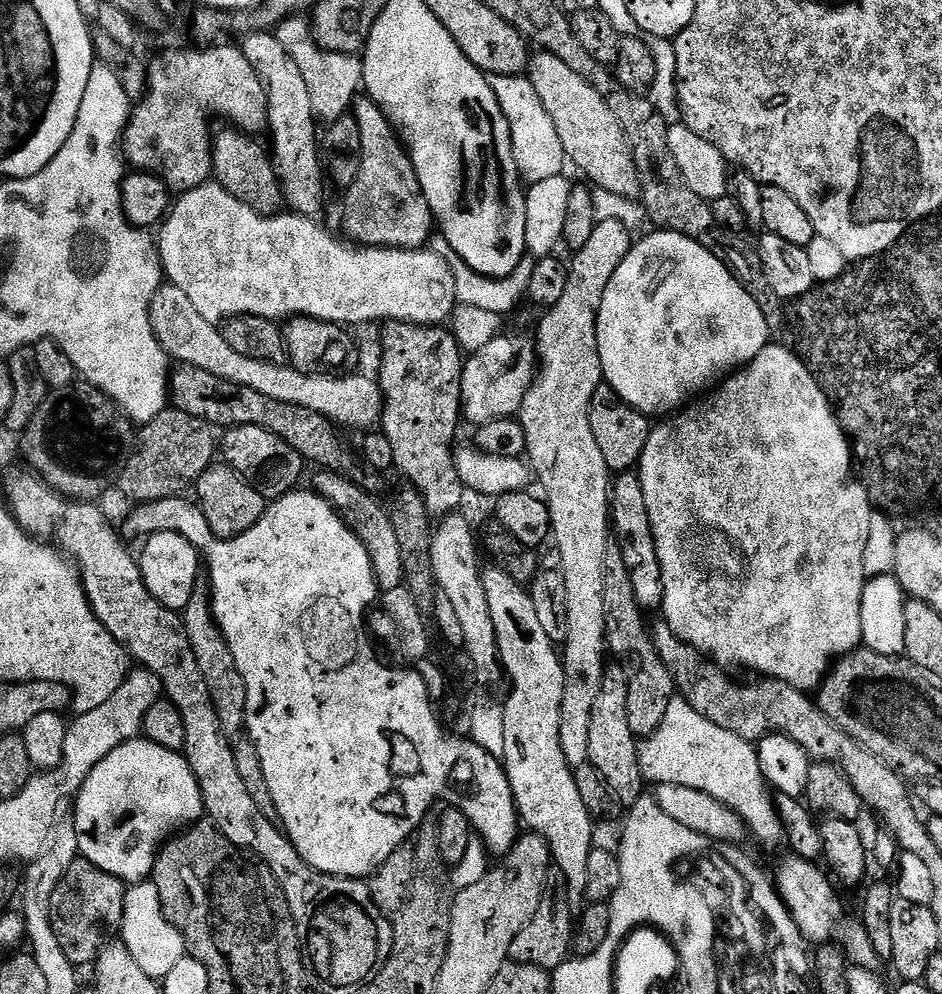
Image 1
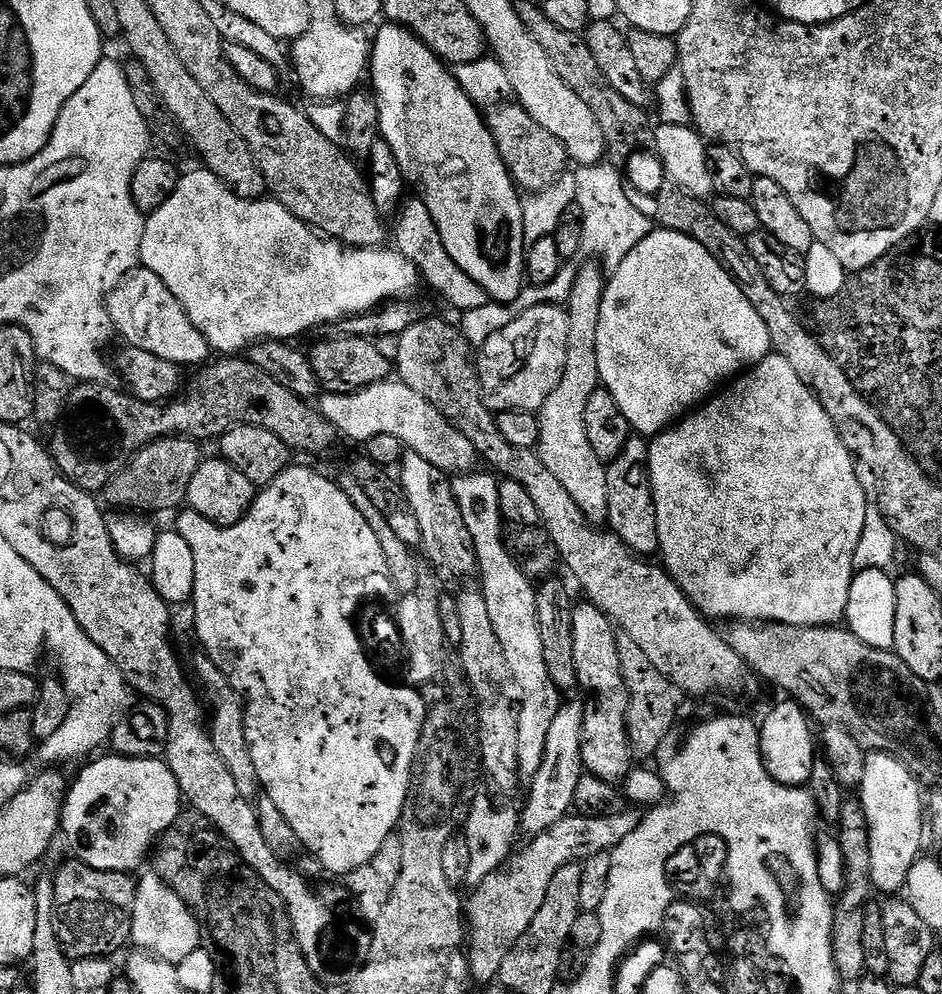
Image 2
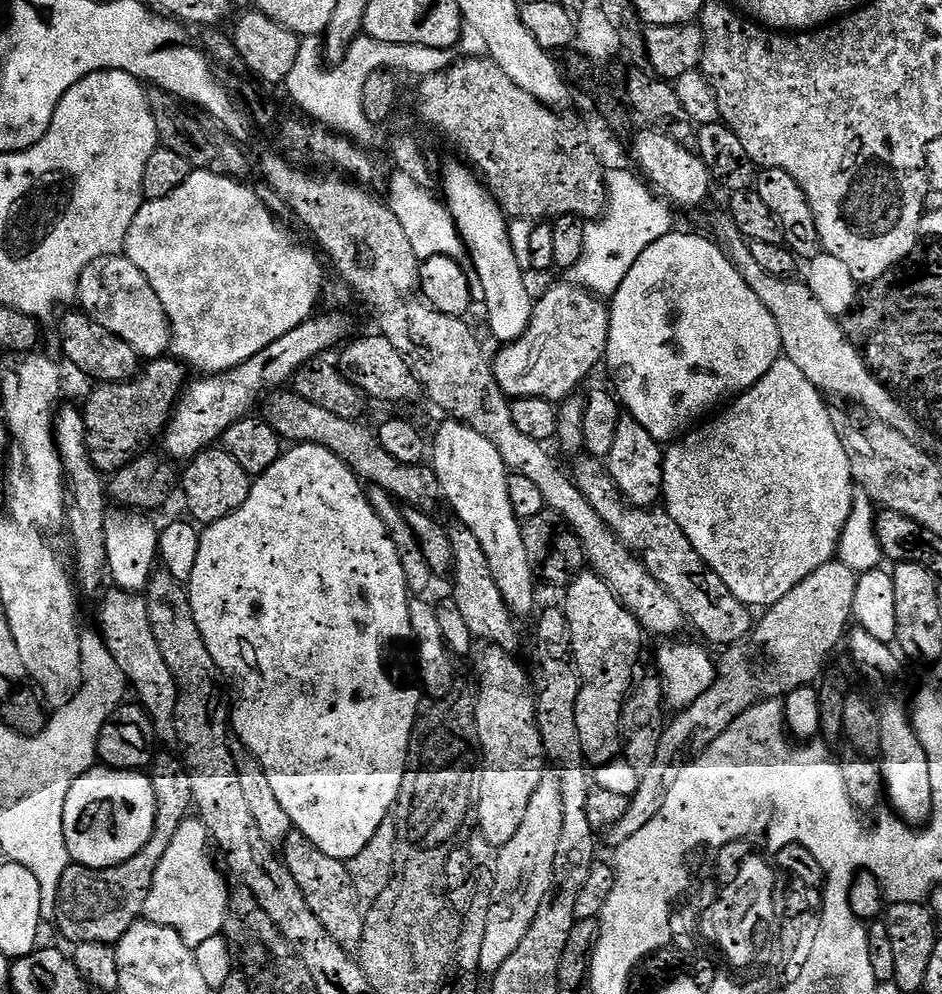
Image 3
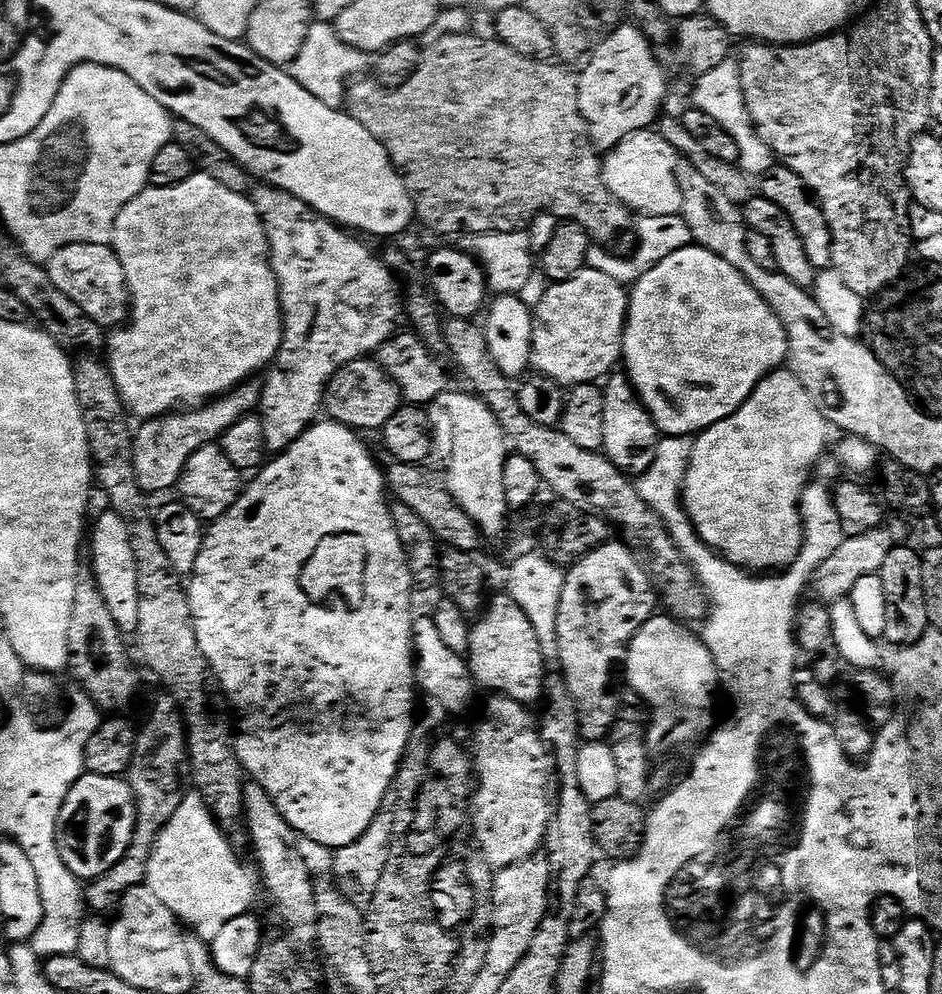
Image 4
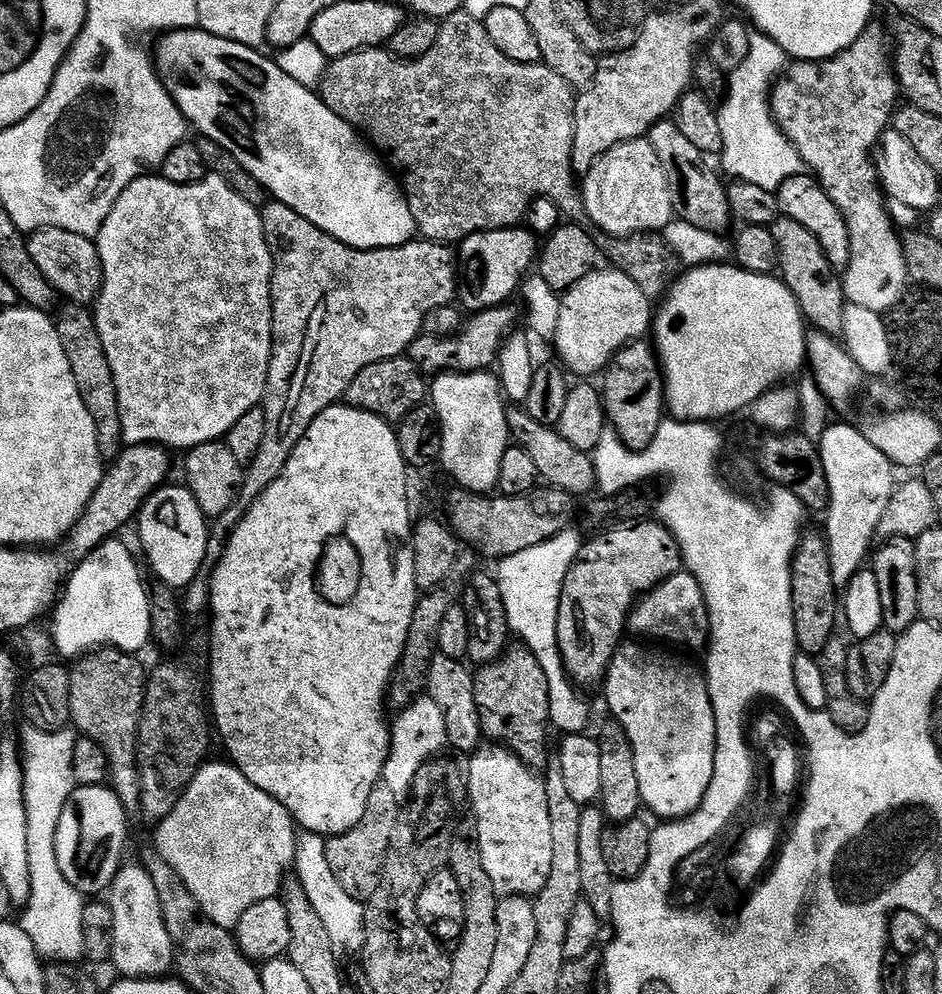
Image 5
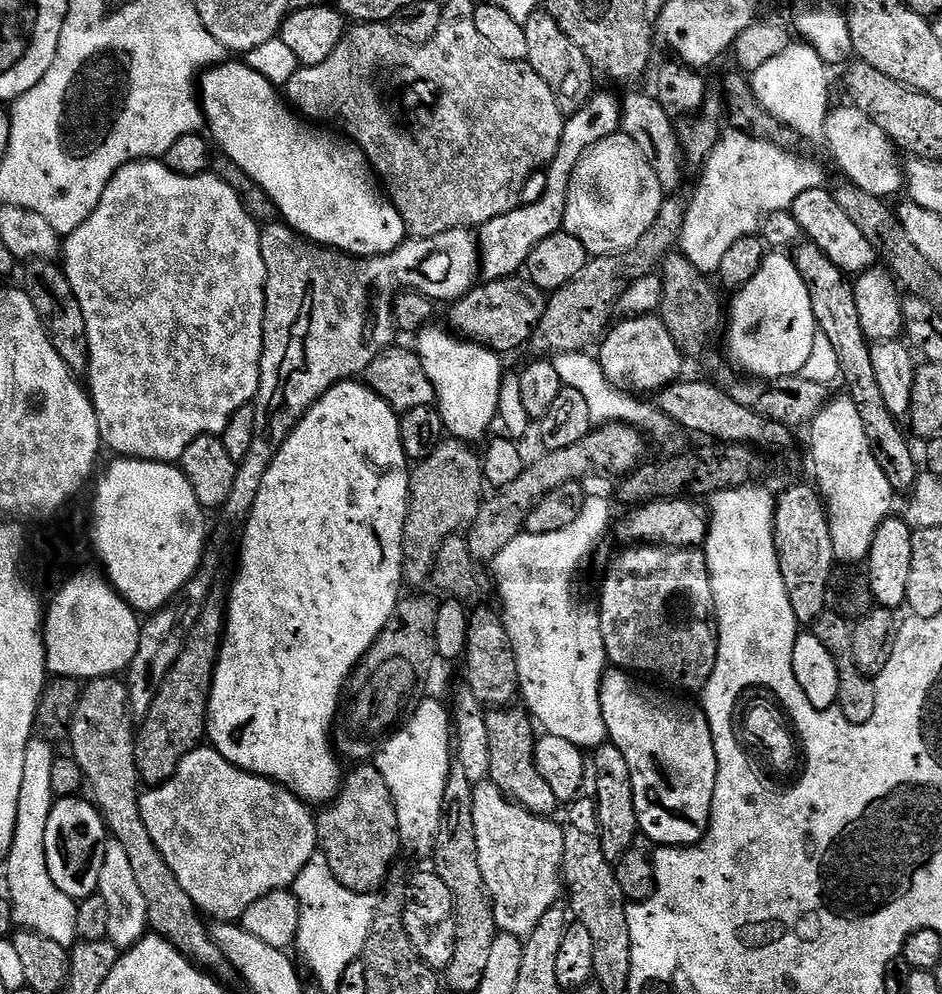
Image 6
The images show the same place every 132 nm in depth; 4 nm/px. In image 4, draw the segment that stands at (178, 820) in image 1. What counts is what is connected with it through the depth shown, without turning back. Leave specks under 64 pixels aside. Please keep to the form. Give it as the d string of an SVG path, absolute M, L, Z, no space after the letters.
M85 774L70 790L64 804L59 805L60 817L57 822L56 841L62 854L62 862L82 882L97 880L110 866L114 866L126 854L132 844L132 835L136 825L136 799L127 779L119 776L93 776Z

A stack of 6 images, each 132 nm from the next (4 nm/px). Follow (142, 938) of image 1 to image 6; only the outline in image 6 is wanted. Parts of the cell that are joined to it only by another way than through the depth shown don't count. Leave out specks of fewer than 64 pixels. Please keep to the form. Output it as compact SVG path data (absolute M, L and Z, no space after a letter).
M201 746L190 754L186 754L182 758L178 770L166 783L149 787L140 797L140 813L142 822L146 822L146 830L150 830L150 838L154 838L154 846L158 846L162 858L166 858L166 866L170 866L170 870L174 870L174 878L178 878L178 886L182 886L182 890L186 890L186 894L190 894L197 909L205 917L213 916L211 919L216 922L238 922L246 914L246 910L250 910L250 906L254 906L254 902L258 902L258 898L271 892L291 889L296 883L298 874L302 874L302 870L310 862L310 858L317 855L318 852L316 816L309 805L305 804L303 800L299 800L290 790L286 790L280 784L275 784L273 780L267 780L264 776L255 776L253 772L247 772L234 766L229 760L222 758L222 754L218 754L211 746Z

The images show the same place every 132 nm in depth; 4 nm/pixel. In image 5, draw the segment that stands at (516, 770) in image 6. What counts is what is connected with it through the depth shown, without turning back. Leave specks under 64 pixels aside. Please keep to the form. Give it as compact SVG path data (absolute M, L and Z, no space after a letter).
M524 646L517 647L509 647L494 663L483 665L475 673L474 702L478 702L481 733L492 739L489 741L510 749L529 768L540 770L549 763L544 749L550 733L546 674L532 652Z

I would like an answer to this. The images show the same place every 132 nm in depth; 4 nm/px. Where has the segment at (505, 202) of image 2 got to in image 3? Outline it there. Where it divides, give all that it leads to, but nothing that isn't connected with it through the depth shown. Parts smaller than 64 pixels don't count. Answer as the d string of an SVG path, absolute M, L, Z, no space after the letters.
M459 163L445 166L442 196L463 240L467 259L472 259L471 271L476 272L482 282L482 308L488 311L488 328L497 345L513 344L528 328L534 296L528 293L528 284L524 281L525 269L521 268L511 246L509 217L478 179L477 173L467 163Z

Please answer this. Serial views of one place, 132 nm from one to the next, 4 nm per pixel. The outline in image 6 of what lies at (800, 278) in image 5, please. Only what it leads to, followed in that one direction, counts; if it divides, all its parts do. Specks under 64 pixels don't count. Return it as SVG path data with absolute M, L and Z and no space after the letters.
M801 242L795 245L791 257L798 266L798 274L802 274L802 282L806 282L806 290L810 290L810 306L814 310L816 327L830 338L830 343L838 354L842 383L848 387L847 395L854 406L858 406L858 418L862 418L862 426L866 430L874 458L878 466L882 466L882 474L886 474L893 493L907 494L916 485L916 456L912 453L903 430L896 425L899 424L897 417L890 414L882 398L882 389L874 374L870 341L864 336L862 322L858 322L858 302L853 281L842 270L838 270L838 266L834 266L826 254L822 254L817 244Z

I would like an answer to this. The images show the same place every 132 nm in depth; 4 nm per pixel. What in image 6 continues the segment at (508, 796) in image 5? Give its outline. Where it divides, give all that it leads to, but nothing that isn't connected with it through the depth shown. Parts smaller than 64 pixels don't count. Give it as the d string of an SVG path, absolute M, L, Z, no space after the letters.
M485 782L474 787L474 838L478 838L478 866L482 866L482 878L484 879L484 885L488 887L488 896L492 899L496 927L500 932L508 932L511 936L519 936L521 938L528 937L538 926L538 922L542 922L542 916L546 914L546 910L557 907L559 900L556 899L559 896L561 899L562 869L564 866L564 829L559 823L555 824L554 821L555 819L547 816L536 816L530 810L526 810L521 804L515 804L494 783Z

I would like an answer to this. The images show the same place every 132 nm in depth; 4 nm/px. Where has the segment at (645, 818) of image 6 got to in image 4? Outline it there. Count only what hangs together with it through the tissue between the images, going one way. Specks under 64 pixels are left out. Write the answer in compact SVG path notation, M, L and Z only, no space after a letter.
M653 614L634 634L622 665L629 686L652 707L652 724L650 720L646 739L653 757L668 756L695 740L703 741L713 731L716 684L718 688L716 663L703 639L697 633L695 636L689 625L671 615L660 615Z

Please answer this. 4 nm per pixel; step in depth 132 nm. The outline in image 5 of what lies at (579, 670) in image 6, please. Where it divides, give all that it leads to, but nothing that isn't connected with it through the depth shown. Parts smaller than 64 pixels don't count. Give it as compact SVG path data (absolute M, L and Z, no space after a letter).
M569 528L558 533L554 539L499 561L496 570L497 584L502 592L503 605L506 606L509 631L521 639L519 641L534 654L542 666L550 702L549 723L563 735L579 735L587 729L585 727L588 724L588 706L576 694L577 689L568 677L557 644L557 616L562 586L565 584L566 574L575 564L581 543L582 537L574 528Z

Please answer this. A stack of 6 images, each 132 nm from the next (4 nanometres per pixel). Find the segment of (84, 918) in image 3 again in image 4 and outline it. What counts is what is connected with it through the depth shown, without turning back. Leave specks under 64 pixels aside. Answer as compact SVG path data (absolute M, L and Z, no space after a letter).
M170 694L163 695L157 698L148 721L139 725L134 758L126 773L126 779L136 799L136 825L132 844L118 863L110 866L106 874L102 874L84 888L85 905L96 914L115 913L126 893L147 881L150 854L154 854L158 834L162 834L166 822L174 818L174 810L182 806L190 791L188 727L184 725L184 715L180 713L176 699Z

